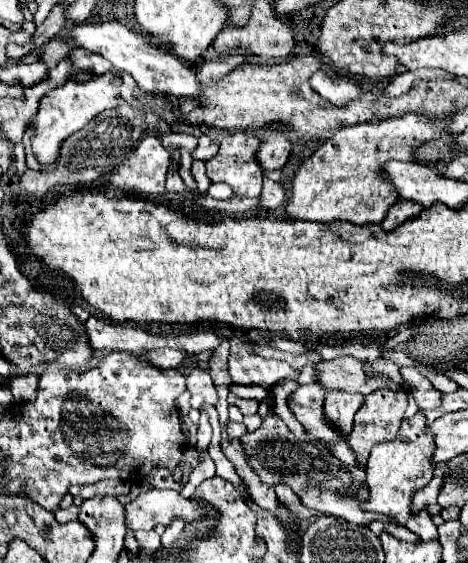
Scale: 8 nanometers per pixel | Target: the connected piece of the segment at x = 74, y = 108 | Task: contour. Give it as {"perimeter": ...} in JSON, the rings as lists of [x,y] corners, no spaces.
{"perimeter":[[[85,72],[85,74],[89,74],[89,80],[77,82],[77,78],[69,78],[69,82],[65,82],[65,86],[57,88],[57,90],[51,90],[49,94],[45,94],[45,98],[41,98],[39,112],[31,120],[31,126],[35,128],[35,136],[31,140],[33,142],[33,152],[37,154],[41,164],[53,164],[57,160],[61,142],[69,134],[81,130],[99,112],[115,108],[115,100],[121,98],[121,94],[119,94],[121,80],[119,80],[117,74],[113,74],[113,72],[105,72],[105,74]]]}

